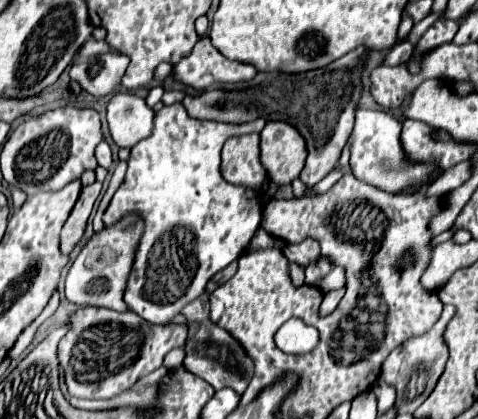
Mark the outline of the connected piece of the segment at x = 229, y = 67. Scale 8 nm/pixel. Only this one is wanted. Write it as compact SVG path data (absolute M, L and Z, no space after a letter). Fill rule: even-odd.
M202 36L192 54L174 66L174 80L196 90L206 90L212 84L230 84L252 80L258 70L252 64L226 58L216 50L208 36Z

